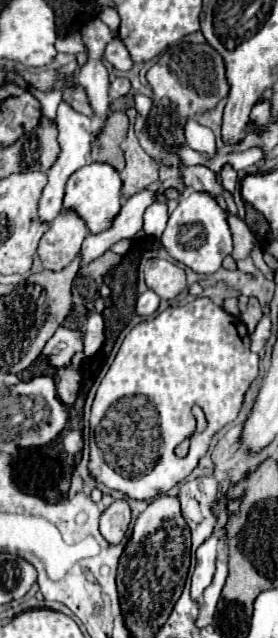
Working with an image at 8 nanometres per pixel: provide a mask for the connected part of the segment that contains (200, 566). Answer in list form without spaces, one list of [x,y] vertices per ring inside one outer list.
[[[212,534],[198,550],[196,550],[196,568],[192,574],[192,584],[190,584],[190,598],[198,602],[202,598],[202,592],[206,586],[212,584],[214,576],[214,562],[218,554],[218,538],[220,534]]]

